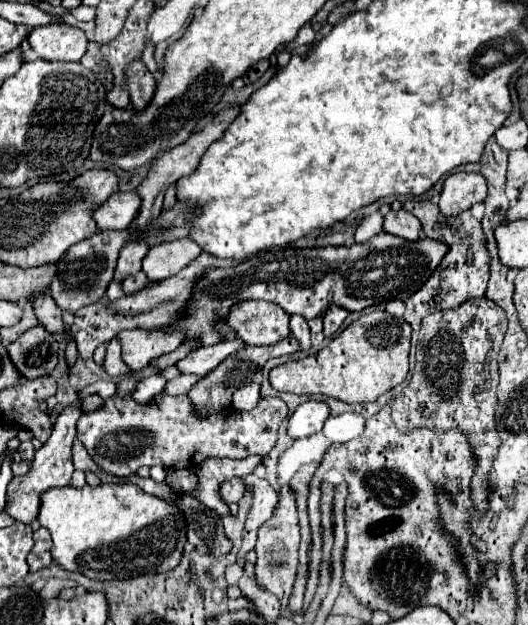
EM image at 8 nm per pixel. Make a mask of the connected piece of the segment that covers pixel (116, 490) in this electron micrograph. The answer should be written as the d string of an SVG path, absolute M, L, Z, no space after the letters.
M133 483L49 489L41 499L39 521L53 537L55 563L97 581L171 573L187 543L185 515L173 503L153 497Z

